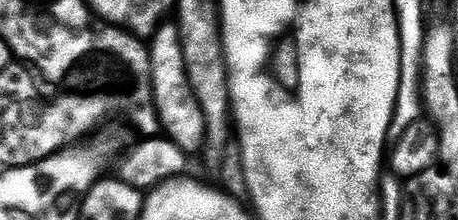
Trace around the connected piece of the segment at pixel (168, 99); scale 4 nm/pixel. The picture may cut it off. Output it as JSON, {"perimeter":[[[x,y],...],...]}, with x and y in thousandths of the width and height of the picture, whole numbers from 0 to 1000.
{"perimeter":[[[349,105],[338,132],[338,159],[325,182],[338,495],[347,523],[354,614],[376,636],[395,686],[424,700],[426,686],[432,695],[443,664],[448,518],[439,518],[439,482],[421,427],[421,391],[413,382],[413,336],[404,309],[404,245],[389,123],[380,105],[365,105]]]}

